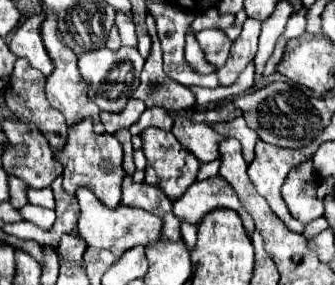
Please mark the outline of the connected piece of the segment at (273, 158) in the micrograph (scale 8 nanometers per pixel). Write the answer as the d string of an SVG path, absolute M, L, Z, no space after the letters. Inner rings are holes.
M258 141L256 159L250 165L250 181L254 183L256 191L268 201L270 209L278 215L278 219L290 231L296 231L296 233L302 233L304 225L290 215L290 211L280 195L280 187L282 187L288 171L299 165L304 157L306 155L302 155L299 150L289 149L288 151L288 149Z

